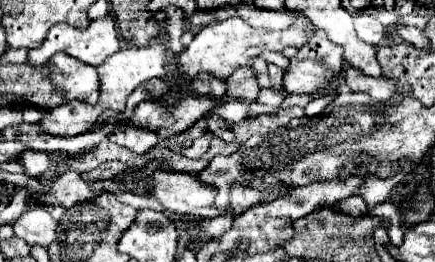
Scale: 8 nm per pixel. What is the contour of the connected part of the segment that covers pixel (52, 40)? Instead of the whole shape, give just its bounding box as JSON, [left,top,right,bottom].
[29,16,121,66]

